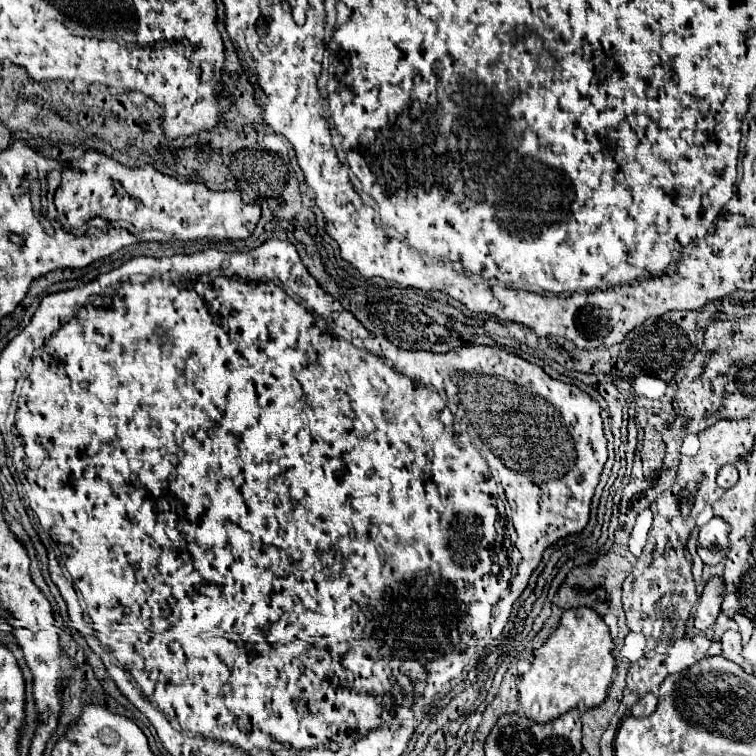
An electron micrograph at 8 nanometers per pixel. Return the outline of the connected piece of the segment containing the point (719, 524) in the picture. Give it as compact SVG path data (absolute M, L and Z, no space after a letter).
M713 517L707 525L699 529L697 535L697 555L705 565L717 565L725 561L731 543L729 543L729 523L723 517Z

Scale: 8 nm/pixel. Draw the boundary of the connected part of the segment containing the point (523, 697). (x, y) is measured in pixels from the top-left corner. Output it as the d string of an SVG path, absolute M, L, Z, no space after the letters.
M567 609L553 635L535 651L531 669L521 675L519 701L525 715L535 723L549 723L581 703L589 709L601 705L613 681L613 647L609 627L593 609Z

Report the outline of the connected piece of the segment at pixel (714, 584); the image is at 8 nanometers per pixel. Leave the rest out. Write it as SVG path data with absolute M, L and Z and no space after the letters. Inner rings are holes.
M711 577L695 613L695 627L699 631L705 631L715 623L721 607L721 593L723 593L723 581L717 577Z

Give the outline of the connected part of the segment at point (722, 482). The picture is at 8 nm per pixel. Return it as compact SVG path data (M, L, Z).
M723 465L719 475L717 475L717 485L723 487L723 489L729 489L737 483L737 477L739 475L737 475L737 469L733 465Z

